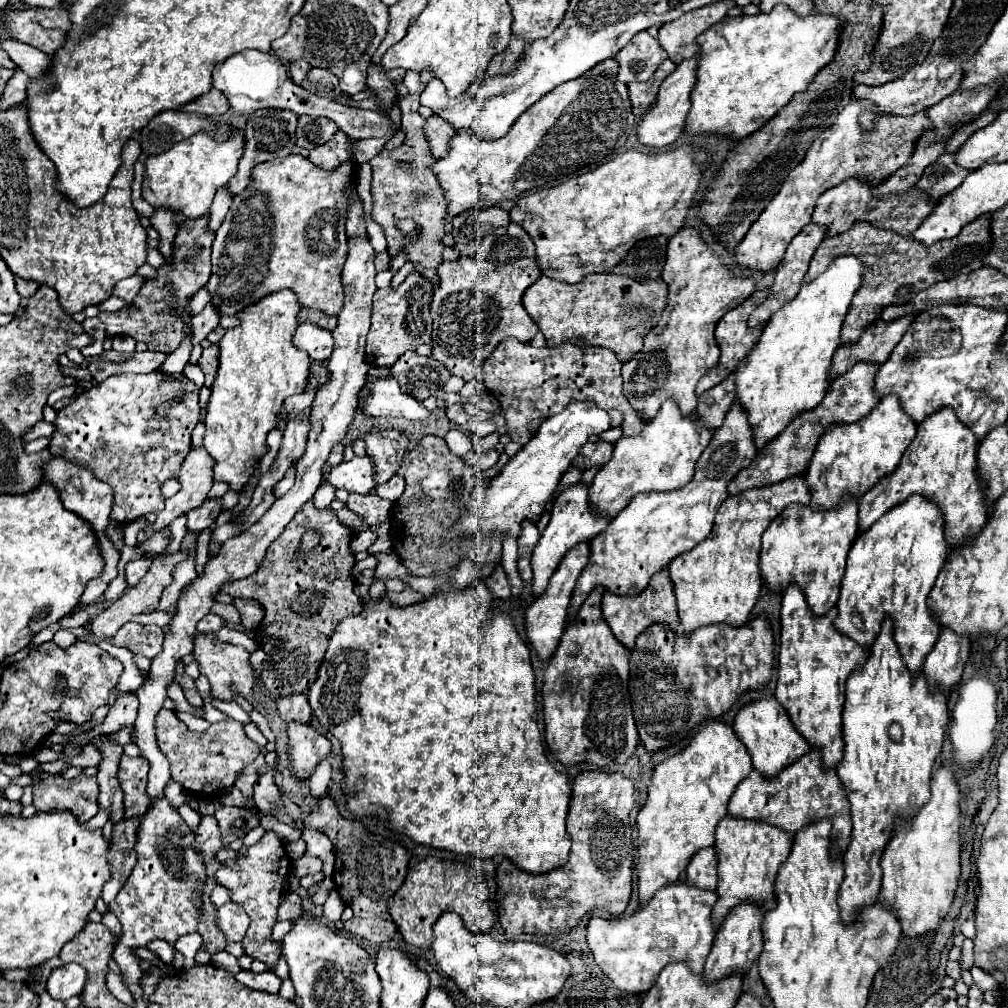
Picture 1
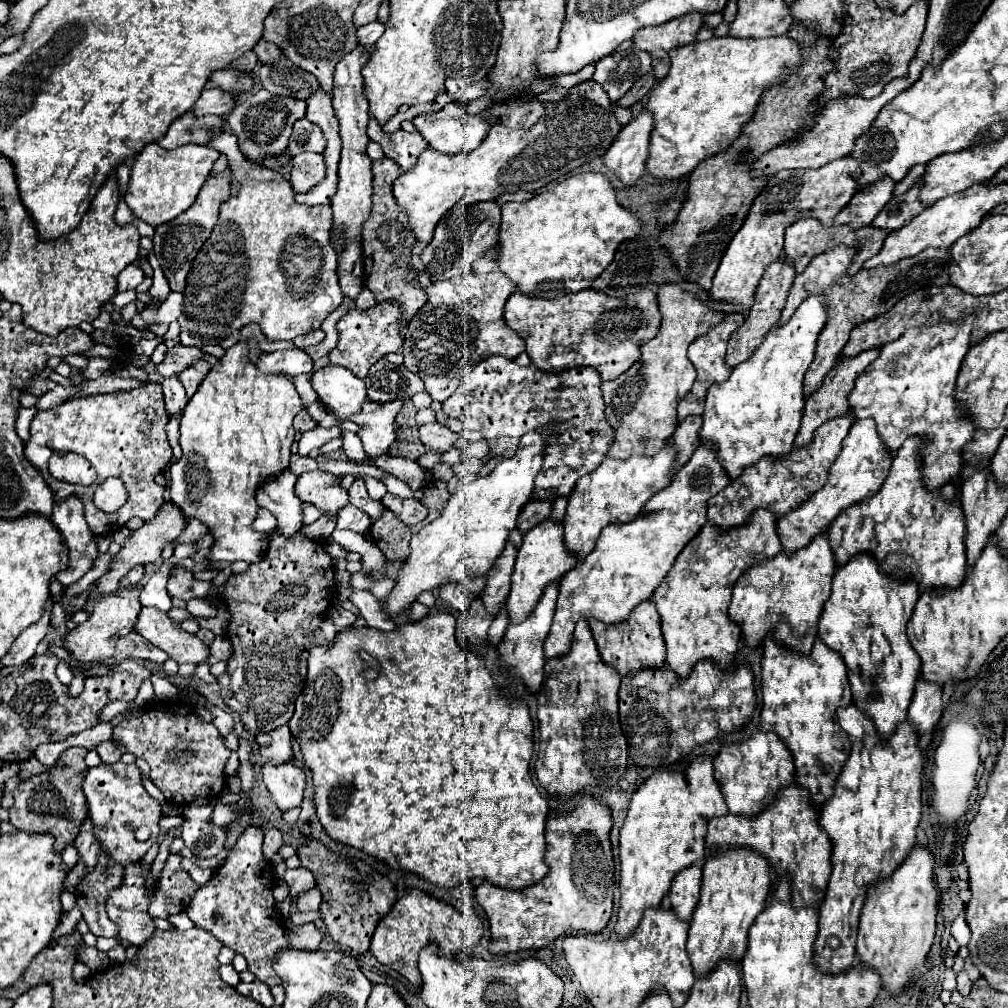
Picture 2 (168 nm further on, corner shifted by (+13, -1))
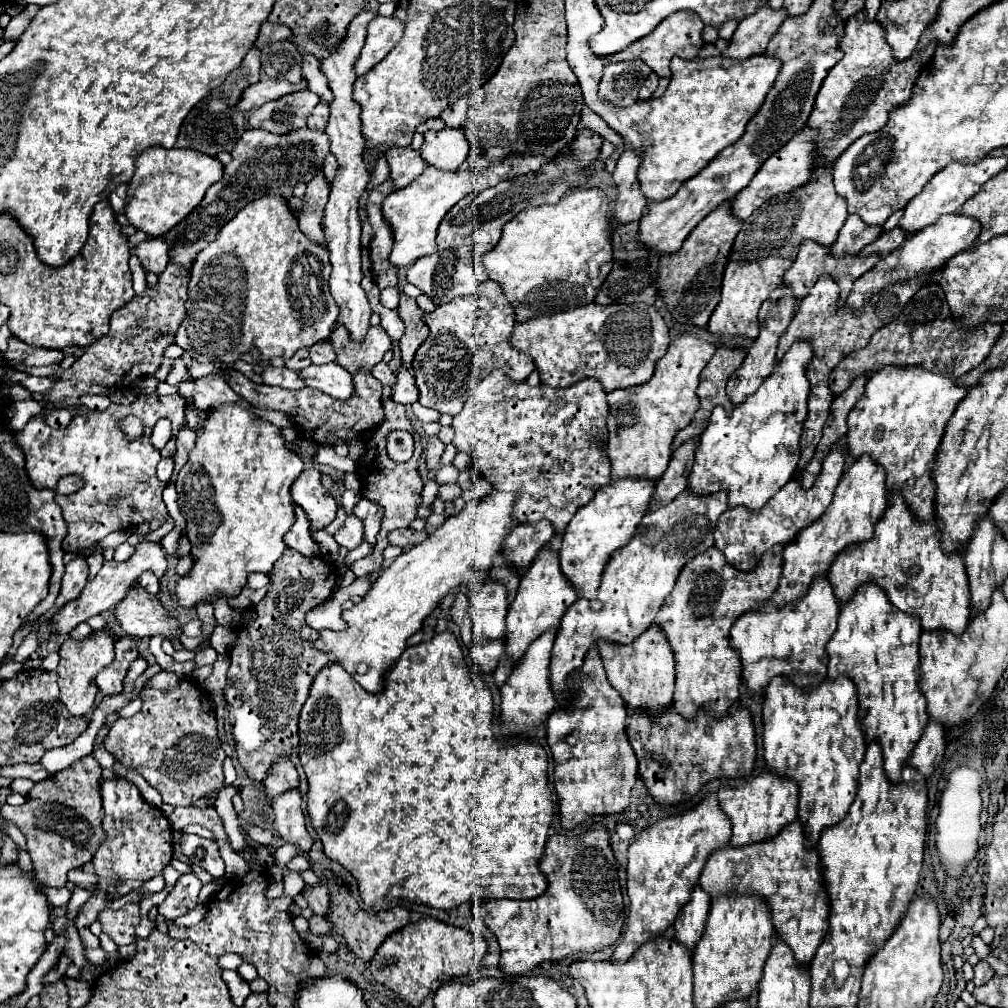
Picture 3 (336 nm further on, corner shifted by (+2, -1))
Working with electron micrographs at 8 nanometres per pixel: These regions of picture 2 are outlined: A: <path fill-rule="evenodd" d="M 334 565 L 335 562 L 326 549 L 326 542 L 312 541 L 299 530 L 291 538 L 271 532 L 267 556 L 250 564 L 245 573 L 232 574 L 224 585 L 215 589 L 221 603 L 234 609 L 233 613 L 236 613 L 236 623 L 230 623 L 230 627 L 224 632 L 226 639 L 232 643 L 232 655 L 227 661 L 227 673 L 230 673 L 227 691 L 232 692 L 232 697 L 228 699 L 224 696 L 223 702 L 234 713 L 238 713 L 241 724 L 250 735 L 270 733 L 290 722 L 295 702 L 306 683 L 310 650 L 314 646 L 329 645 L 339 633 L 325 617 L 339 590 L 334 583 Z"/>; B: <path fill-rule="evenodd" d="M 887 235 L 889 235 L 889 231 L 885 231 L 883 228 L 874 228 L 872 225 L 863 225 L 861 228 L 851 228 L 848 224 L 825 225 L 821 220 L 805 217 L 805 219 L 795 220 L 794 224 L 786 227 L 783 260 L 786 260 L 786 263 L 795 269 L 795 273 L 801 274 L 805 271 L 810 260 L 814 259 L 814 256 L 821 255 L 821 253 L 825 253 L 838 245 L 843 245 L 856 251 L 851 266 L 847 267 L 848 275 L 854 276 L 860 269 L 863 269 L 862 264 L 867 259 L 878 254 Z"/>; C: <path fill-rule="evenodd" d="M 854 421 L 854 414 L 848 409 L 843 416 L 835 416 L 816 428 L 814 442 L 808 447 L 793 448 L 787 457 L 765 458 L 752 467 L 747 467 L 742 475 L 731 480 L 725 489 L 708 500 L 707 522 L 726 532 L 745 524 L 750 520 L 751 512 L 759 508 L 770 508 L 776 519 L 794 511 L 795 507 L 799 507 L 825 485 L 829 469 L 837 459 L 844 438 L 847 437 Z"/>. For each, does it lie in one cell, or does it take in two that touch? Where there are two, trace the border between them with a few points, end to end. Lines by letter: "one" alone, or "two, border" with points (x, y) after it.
A: one
B: one
C: one

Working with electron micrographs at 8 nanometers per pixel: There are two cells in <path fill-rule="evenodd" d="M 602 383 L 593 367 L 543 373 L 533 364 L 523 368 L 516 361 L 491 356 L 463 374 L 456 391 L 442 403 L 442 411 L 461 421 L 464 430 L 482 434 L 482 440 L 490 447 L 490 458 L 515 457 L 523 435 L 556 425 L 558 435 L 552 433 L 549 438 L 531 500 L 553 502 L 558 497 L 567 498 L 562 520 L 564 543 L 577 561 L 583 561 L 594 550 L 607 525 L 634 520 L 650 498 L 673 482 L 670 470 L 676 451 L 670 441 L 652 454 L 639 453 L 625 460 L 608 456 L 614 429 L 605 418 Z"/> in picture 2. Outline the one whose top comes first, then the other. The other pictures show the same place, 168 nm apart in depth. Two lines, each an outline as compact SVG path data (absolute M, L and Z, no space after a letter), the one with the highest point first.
M491 356L475 364L475 368L463 374L460 384L456 385L456 391L442 403L442 411L449 418L461 421L464 430L479 431L482 434L482 440L490 447L488 451L490 458L515 457L523 435L529 431L550 430L551 424L555 424L555 432L558 431L558 435L552 433L549 438L541 471L535 478L535 487L531 496L533 501L553 502L558 497L568 498L577 481L600 466L614 442L614 429L605 418L602 383L602 378L593 367L568 369L560 373L543 373L533 364L523 368L519 367L516 361L509 361L502 356Z
M670 441L655 453L639 453L625 460L615 459L607 454L596 470L577 481L567 498L567 508L562 520L566 550L577 561L583 561L594 550L596 540L607 525L634 520L650 498L673 482L670 470L675 459L676 451Z

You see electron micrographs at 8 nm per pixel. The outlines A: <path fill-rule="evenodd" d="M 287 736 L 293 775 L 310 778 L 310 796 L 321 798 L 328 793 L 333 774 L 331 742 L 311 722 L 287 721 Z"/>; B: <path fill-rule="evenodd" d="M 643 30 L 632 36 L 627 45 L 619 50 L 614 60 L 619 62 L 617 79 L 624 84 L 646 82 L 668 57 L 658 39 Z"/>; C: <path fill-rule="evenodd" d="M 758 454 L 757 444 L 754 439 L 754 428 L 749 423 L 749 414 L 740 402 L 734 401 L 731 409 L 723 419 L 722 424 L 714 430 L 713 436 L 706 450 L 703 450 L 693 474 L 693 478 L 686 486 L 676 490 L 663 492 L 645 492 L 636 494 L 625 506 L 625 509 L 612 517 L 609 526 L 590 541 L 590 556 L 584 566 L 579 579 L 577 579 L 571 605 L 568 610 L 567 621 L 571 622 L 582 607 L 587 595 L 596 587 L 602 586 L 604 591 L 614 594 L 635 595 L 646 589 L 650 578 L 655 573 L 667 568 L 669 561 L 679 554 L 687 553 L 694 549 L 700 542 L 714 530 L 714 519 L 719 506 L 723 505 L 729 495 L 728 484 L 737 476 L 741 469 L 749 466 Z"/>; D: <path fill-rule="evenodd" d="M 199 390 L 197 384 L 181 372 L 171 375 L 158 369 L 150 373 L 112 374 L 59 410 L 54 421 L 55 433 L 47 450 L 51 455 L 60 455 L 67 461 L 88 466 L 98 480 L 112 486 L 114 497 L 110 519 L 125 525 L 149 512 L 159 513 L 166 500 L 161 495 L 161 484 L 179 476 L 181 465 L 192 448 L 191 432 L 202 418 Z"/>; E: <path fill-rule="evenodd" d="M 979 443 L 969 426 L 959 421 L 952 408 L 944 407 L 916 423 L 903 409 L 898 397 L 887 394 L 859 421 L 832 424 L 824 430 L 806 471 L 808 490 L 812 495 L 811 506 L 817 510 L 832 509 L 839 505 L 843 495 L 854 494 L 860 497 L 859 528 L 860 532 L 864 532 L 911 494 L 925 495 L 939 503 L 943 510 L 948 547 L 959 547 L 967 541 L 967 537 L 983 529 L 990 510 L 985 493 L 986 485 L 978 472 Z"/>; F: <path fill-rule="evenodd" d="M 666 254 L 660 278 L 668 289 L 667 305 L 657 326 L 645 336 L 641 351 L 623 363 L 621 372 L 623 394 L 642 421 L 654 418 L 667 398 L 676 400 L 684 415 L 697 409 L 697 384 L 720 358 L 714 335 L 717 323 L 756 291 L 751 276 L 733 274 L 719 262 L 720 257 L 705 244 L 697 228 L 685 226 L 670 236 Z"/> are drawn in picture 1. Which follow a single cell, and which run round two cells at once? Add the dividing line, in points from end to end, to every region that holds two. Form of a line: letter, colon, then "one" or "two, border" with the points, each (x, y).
A: two, border (330, 748), (319, 763), (308, 777)
B: one
C: one
D: one
E: two, border (918, 423), (913, 439), (902, 453), (894, 469), (889, 474), (883, 475), (860, 497)
F: one

